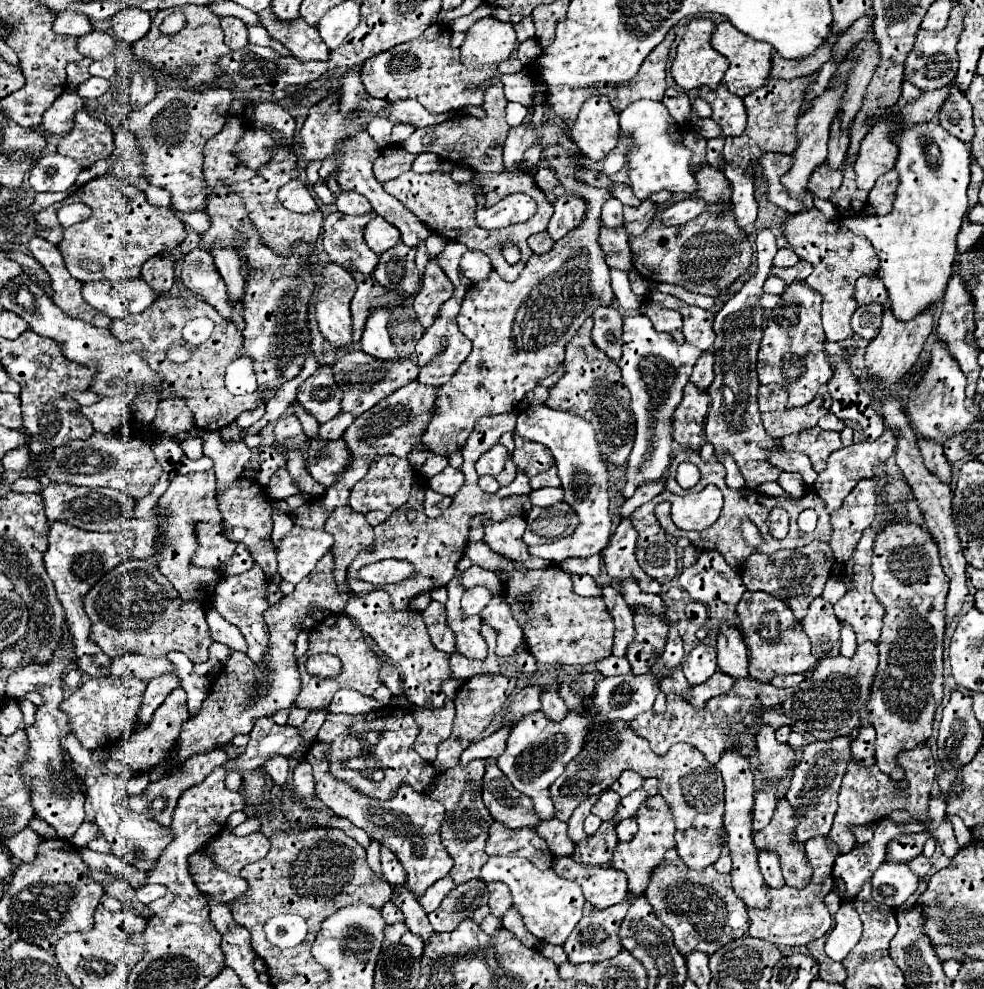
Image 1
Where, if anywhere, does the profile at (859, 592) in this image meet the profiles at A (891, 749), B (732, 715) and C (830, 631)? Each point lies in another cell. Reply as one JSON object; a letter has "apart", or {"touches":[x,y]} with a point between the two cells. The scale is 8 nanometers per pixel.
{"A":{"touches":[872,589]},"B":{"touches":[867,641]},"C":{"touches":[836,615]}}

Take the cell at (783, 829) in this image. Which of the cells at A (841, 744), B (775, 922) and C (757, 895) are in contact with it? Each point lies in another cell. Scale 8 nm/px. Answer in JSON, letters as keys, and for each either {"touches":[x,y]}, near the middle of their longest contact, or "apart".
{"A":{"touches":[794,832]},"B":{"touches":[811,869]},"C":{"touches":[754,843]}}

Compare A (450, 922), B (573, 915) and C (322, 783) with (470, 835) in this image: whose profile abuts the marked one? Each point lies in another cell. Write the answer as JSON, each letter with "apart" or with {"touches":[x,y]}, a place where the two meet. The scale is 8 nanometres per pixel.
{"A":{"touches":[469,880]},"B":{"touches":[481,868]},"C":{"touches":[440,830]}}

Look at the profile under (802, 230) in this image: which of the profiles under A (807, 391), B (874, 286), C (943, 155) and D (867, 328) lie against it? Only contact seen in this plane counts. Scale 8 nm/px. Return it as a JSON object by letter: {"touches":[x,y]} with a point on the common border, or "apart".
{"A":{"touches":[821,307]},"B":{"touches":[854,287]},"C":{"touches":[868,240]},"D":{"touches":[850,323]}}

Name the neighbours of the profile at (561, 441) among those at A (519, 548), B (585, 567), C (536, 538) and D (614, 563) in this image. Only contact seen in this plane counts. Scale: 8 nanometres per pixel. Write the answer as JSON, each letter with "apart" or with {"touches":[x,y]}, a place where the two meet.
{"A":{"touches":[537,556]},"B":{"touches":[579,557]},"C":{"touches":[565,536]},"D":{"touches":[609,540]}}

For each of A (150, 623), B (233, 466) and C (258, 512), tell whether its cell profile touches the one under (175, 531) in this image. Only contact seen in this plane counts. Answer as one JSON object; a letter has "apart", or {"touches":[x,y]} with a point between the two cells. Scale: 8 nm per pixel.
{"A":{"touches":[166,577]},"B":{"touches":[215,483]},"C":{"touches":[219,510]}}

